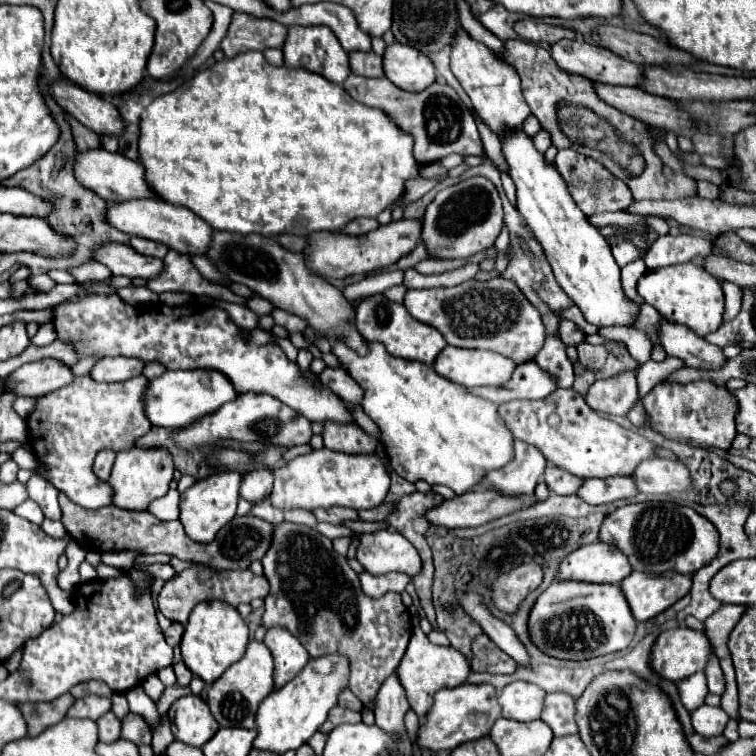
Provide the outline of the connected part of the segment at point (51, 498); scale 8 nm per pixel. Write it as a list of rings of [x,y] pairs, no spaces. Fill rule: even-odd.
[[[31,475],[31,479],[27,481],[27,491],[29,491],[29,499],[33,499],[41,507],[45,517],[61,519],[61,509],[57,503],[59,491],[55,485],[51,485],[41,475]]]

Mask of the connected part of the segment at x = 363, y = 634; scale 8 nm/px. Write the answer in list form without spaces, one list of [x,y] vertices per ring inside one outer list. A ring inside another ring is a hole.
[[[279,523],[273,547],[269,547],[269,553],[261,561],[265,569],[265,577],[271,583],[271,593],[265,597],[265,613],[261,617],[261,625],[265,629],[271,627],[285,627],[291,635],[295,635],[301,645],[309,651],[311,657],[323,657],[323,655],[343,655],[349,659],[349,689],[367,705],[373,695],[377,693],[377,687],[381,687],[383,679],[393,673],[407,649],[409,637],[411,637],[411,615],[405,609],[399,593],[389,593],[381,597],[379,601],[367,599],[367,595],[359,587],[357,573],[347,565],[347,559],[343,555],[337,555],[331,547],[331,539],[317,533],[317,529],[311,529],[307,525],[297,523]]]

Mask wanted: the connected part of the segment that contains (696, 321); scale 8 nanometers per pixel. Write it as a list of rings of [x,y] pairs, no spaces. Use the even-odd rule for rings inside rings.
[[[681,263],[647,271],[637,283],[637,293],[643,297],[645,303],[653,305],[665,319],[669,319],[671,323],[685,325],[701,337],[705,337],[711,331],[717,331],[717,327],[723,323],[721,283],[711,273],[707,273],[701,267],[695,267],[693,263]]]

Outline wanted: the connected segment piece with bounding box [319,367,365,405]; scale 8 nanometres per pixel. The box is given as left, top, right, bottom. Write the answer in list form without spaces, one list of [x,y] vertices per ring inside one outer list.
[[[327,367],[319,375],[319,379],[321,379],[323,385],[331,387],[333,393],[341,395],[343,401],[349,401],[353,405],[361,405],[361,399],[365,395],[365,391],[361,389],[361,385],[353,377],[349,377],[349,373],[345,369],[341,369],[341,367],[339,369],[331,369],[331,367]]]

